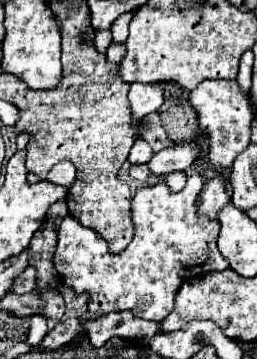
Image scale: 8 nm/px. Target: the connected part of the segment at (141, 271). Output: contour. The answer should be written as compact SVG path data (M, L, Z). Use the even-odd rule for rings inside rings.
M189 175L187 187L179 193L171 193L161 181L153 187L139 187L131 201L131 219L135 225L135 237L129 247L117 255L107 251L101 237L93 237L93 231L83 237L75 237L75 217L67 215L59 229L59 247L55 251L55 269L61 275L63 285L77 293L89 293L89 311L111 313L129 309L135 315L151 321L165 319L173 309L173 297L179 285L199 275L201 271L225 271L227 259L217 249L219 223L197 219L195 195L201 189L201 175Z

